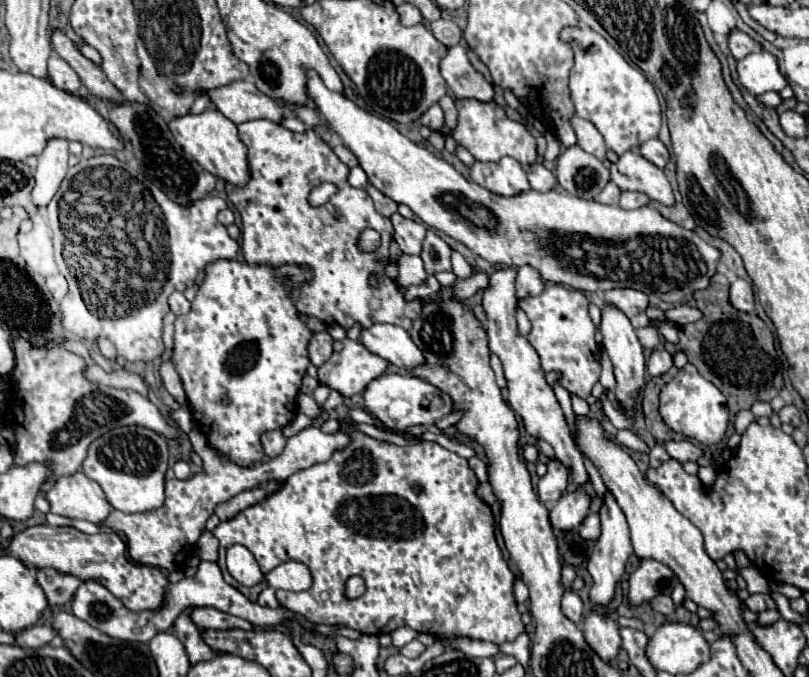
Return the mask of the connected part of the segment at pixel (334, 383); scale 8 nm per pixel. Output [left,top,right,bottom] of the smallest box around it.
[318,339,388,397]

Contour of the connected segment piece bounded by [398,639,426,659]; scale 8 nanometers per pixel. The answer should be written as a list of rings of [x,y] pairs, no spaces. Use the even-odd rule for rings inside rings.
[[[414,639],[414,641],[410,641],[408,645],[404,645],[404,647],[400,647],[398,649],[402,655],[406,655],[406,657],[410,657],[410,659],[416,659],[416,657],[420,657],[424,651],[426,651],[426,647],[418,641],[418,639]]]

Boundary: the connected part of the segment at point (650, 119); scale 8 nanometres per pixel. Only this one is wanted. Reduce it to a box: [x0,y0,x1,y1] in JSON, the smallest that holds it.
[566,27,662,155]

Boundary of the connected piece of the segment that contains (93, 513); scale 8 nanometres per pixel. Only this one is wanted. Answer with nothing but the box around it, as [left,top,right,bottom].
[46,471,112,523]

